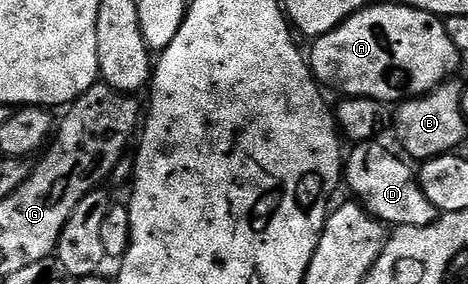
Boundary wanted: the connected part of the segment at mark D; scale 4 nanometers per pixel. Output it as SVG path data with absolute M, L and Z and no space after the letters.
M378 141L357 142L344 161L344 181L371 214L378 220L397 227L430 226L441 216L439 210L424 195L417 176L401 156L396 157Z

